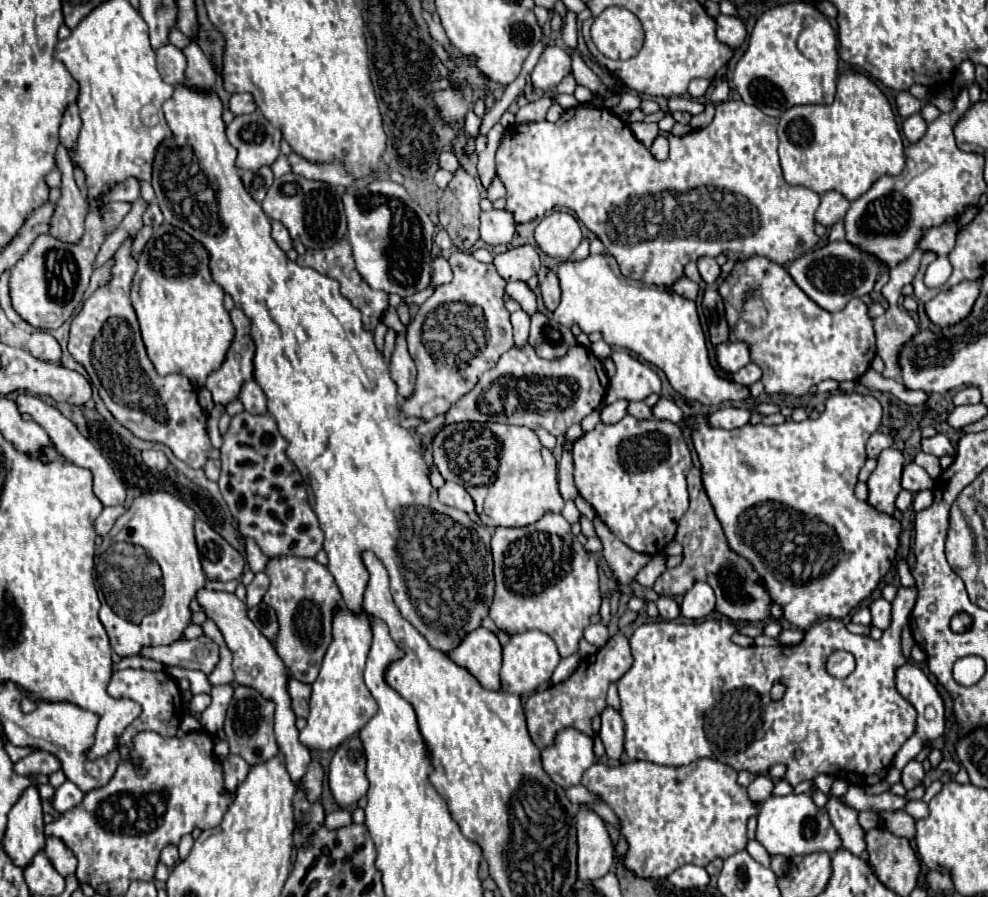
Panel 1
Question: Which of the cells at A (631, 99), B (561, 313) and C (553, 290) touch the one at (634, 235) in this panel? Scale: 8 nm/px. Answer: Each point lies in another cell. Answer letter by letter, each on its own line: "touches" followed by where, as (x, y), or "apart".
A: touches (614, 112)
B: touches (632, 278)
C: apart

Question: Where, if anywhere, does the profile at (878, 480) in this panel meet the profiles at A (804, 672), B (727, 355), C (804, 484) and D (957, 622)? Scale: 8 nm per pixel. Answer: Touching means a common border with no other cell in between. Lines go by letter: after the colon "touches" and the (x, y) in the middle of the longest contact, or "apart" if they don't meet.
A: apart
B: apart
C: touches (877, 510)
D: apart

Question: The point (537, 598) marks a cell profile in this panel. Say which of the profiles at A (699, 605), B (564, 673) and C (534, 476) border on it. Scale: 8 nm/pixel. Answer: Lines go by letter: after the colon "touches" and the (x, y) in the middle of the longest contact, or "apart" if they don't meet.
A: apart
B: touches (569, 656)
C: touches (527, 524)

